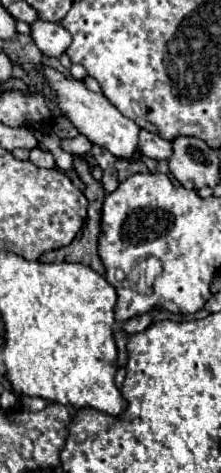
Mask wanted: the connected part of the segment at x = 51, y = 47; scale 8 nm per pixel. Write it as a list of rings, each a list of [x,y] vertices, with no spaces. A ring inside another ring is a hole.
[[[35,21],[31,25],[33,41],[47,57],[59,57],[65,53],[65,49],[71,43],[71,35],[67,29],[63,29],[61,23],[49,23],[49,21]]]

